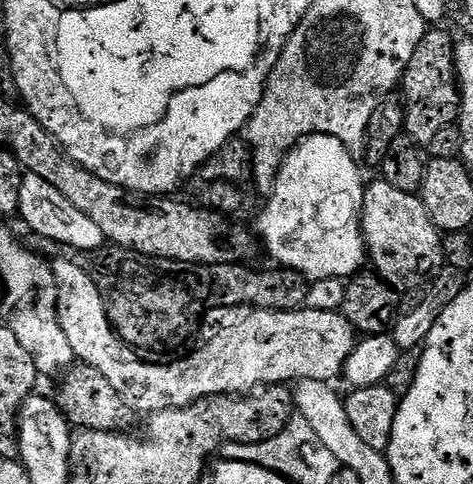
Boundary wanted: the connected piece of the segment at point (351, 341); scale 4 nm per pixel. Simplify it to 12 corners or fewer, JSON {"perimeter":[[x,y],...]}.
{"perimeter":[[71,259],[52,262],[74,358],[138,415],[333,383],[340,311],[253,309],[170,365],[138,359]]}

